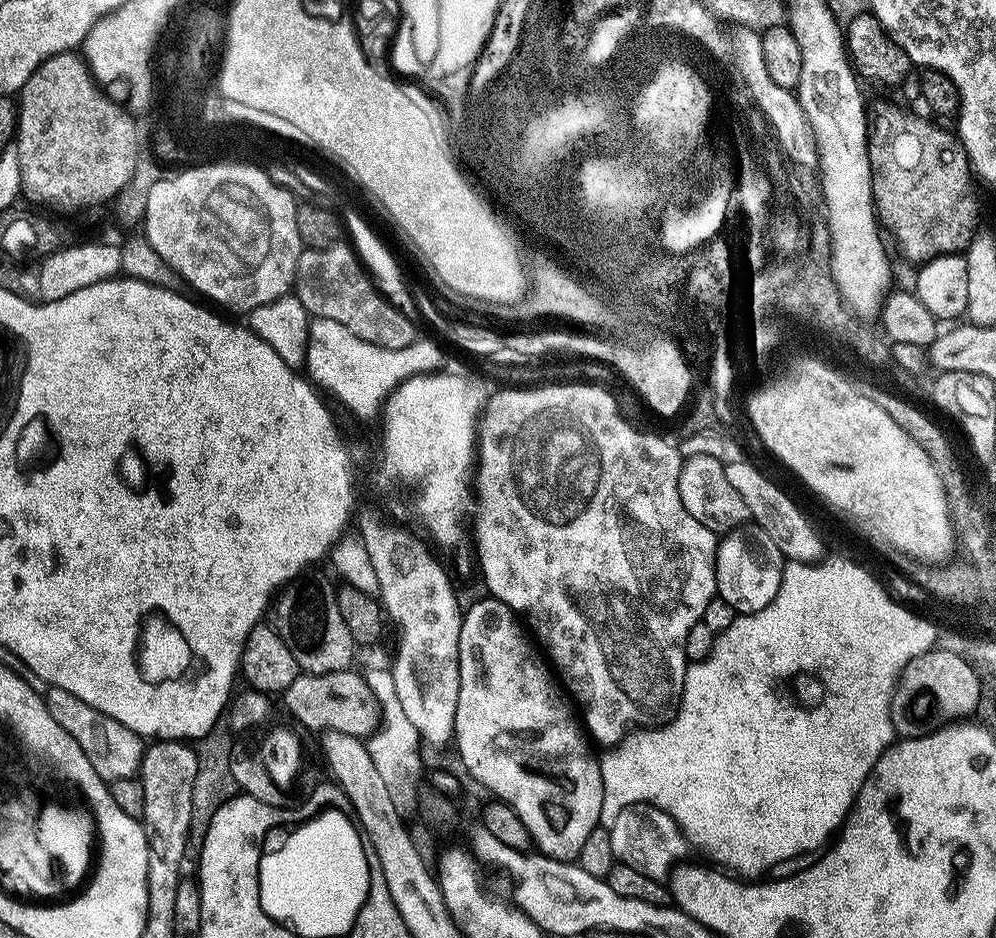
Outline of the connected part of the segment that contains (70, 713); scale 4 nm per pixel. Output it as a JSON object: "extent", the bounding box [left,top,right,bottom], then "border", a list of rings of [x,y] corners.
{"extent":[46,687,146,785],"border":[[[49,687],[46,699],[50,714],[54,714],[58,726],[62,726],[62,730],[66,730],[66,734],[70,734],[78,746],[82,746],[86,758],[90,758],[90,766],[98,770],[98,778],[111,785],[122,779],[135,780],[139,777],[140,768],[144,765],[146,744],[138,733],[122,726],[115,715],[94,710],[94,706],[90,706],[85,697],[73,691]]]}

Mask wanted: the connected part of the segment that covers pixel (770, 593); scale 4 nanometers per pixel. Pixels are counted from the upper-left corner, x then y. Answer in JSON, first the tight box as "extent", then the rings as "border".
{"extent":[716,530,786,616],"border":[[[737,530],[725,535],[720,540],[720,549],[716,555],[716,594],[733,608],[737,616],[753,616],[774,598],[778,598],[778,590],[782,590],[782,578],[786,561],[784,555],[769,539],[763,541],[764,548],[756,544],[756,536],[749,530]]]}

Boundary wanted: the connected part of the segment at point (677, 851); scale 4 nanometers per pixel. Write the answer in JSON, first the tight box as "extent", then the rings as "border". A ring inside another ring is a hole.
{"extent":[609,805,690,883],"border":[[[636,805],[623,811],[609,829],[617,863],[630,866],[646,878],[665,883],[689,856],[690,843],[669,814],[648,805]]]}

